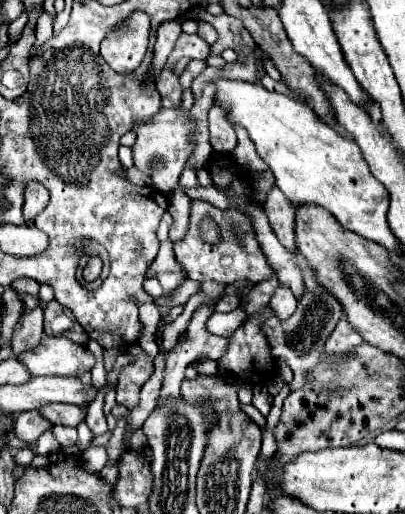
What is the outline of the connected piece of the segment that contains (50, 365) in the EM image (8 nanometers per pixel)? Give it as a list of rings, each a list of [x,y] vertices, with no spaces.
[[[44,337],[38,347],[18,353],[16,359],[30,375],[80,375],[94,367],[94,355],[66,337]]]

